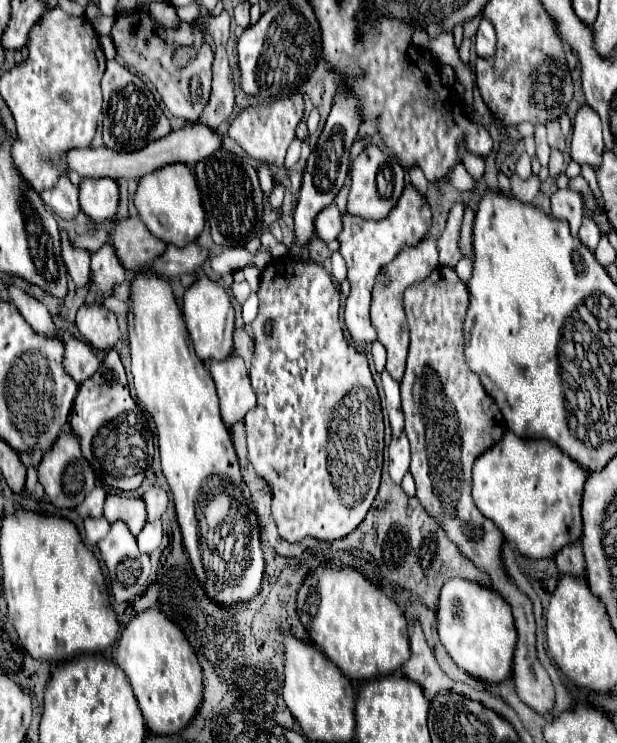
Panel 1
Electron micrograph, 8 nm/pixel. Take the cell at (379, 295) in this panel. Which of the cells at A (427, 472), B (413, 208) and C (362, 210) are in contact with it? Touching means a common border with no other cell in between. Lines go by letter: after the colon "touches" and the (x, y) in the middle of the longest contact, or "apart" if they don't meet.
A: touches (407, 317)
B: touches (377, 280)
C: apart

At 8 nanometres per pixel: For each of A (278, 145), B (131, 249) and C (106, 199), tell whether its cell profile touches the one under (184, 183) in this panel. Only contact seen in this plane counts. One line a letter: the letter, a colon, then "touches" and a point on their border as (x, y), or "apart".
A: apart
B: touches (149, 230)
C: apart

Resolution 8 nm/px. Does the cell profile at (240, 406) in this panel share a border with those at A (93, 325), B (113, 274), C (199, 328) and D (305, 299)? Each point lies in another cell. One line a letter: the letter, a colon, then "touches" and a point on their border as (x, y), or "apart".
A: apart
B: apart
C: touches (221, 359)
D: touches (253, 392)

